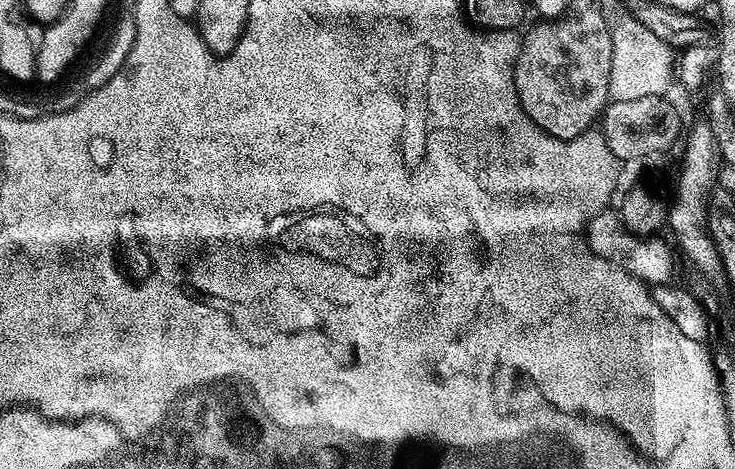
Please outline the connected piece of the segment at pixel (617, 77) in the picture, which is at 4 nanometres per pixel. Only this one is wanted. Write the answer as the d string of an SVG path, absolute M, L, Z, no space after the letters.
M625 15L625 20L618 24L612 24L612 45L614 54L612 55L612 65L610 66L610 90L609 97L613 101L621 100L622 102L634 102L634 98L646 98L647 96L664 96L667 88L674 84L674 54L669 45L660 41L646 30L640 21L636 21L631 15Z

